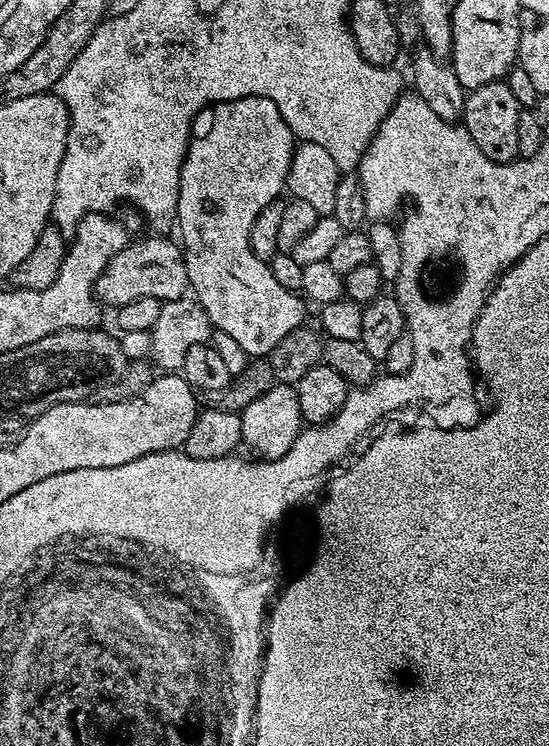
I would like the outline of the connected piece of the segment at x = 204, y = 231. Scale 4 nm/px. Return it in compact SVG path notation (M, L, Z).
M243 96L236 101L206 107L196 115L180 171L175 223L180 224L178 240L184 249L188 283L193 289L200 288L198 299L203 305L220 304L219 327L232 338L252 343L250 352L256 358L267 357L286 334L305 323L305 301L293 289L282 286L282 282L274 278L269 261L260 260L250 246L250 226L254 226L254 218L262 214L267 204L281 199L285 191L292 153L297 145L290 126L286 126L286 118L278 114L278 106L270 102L270 98Z

